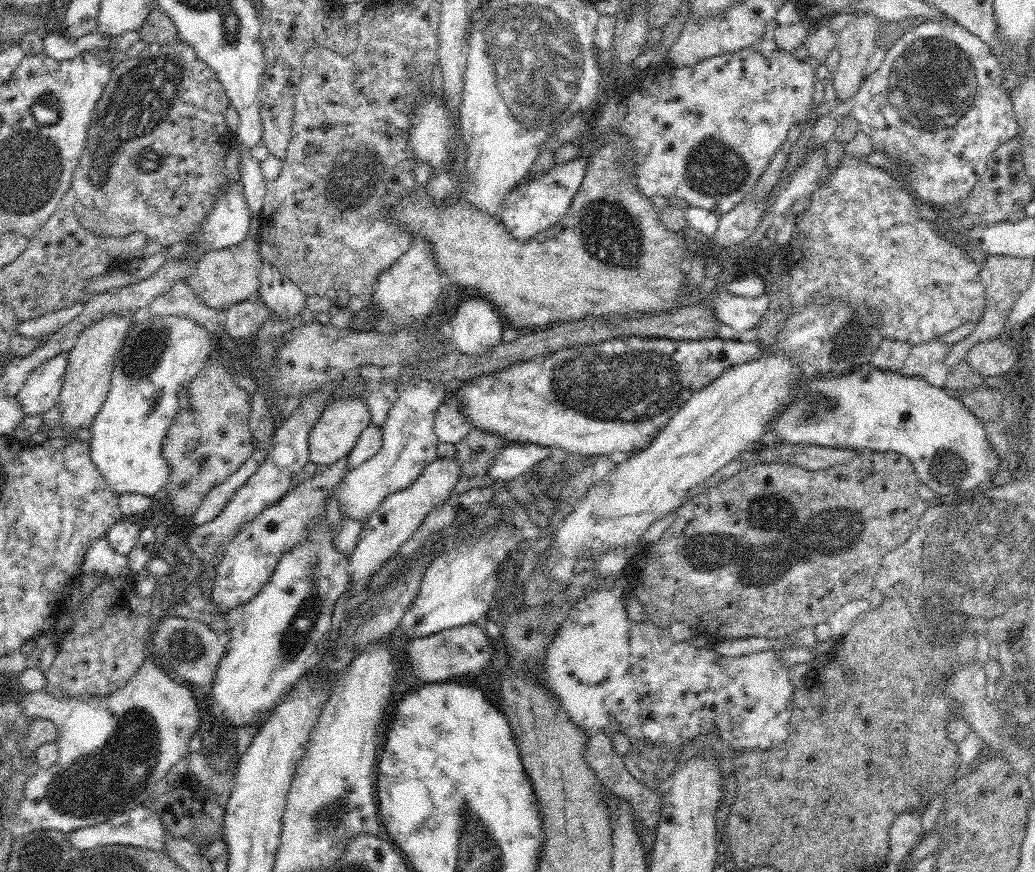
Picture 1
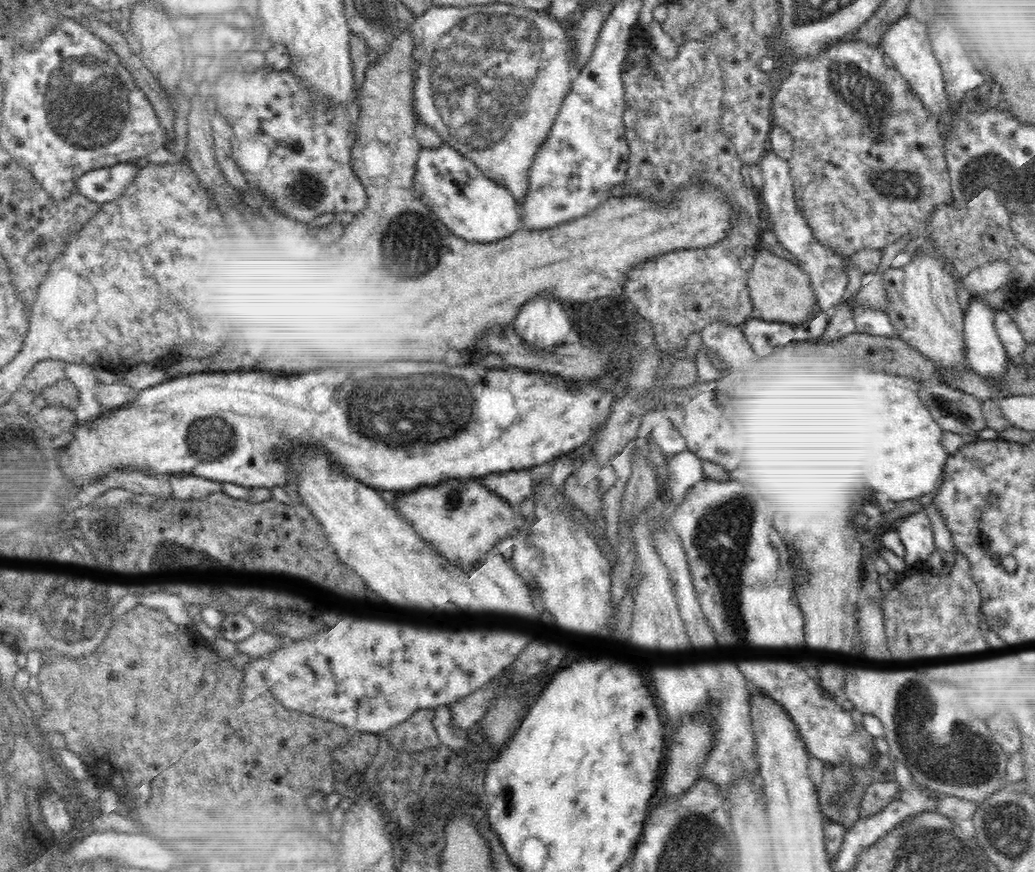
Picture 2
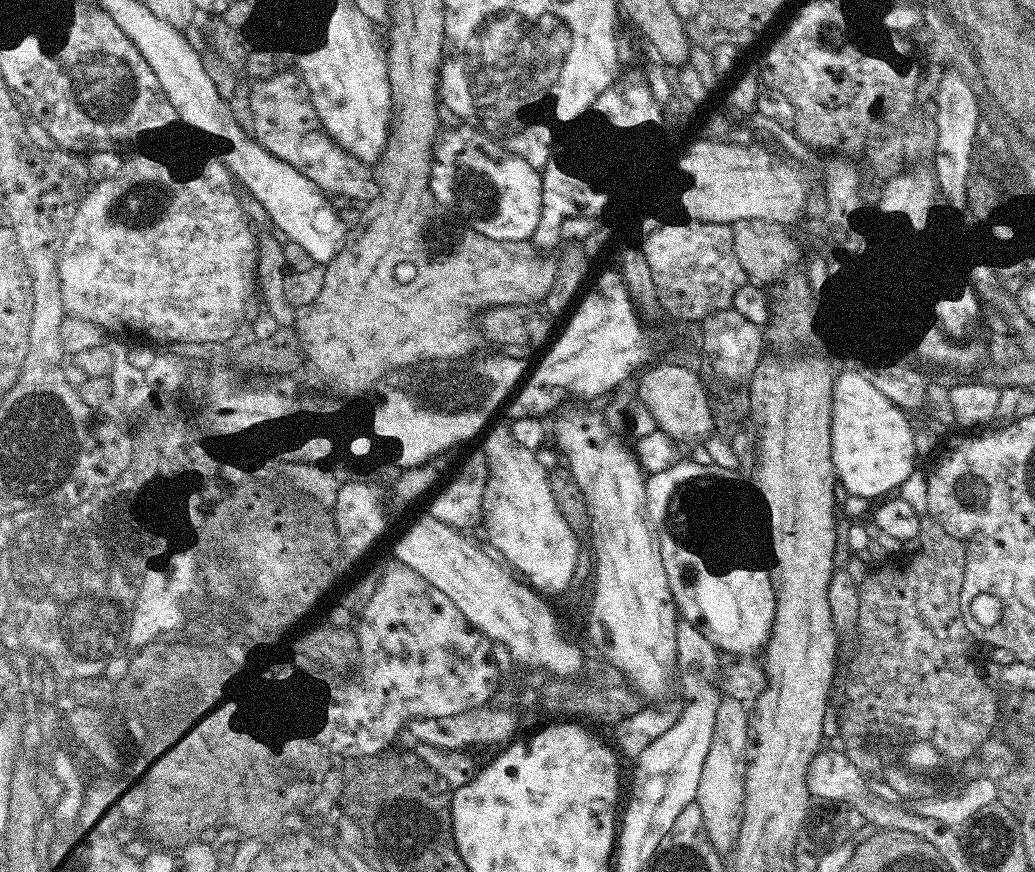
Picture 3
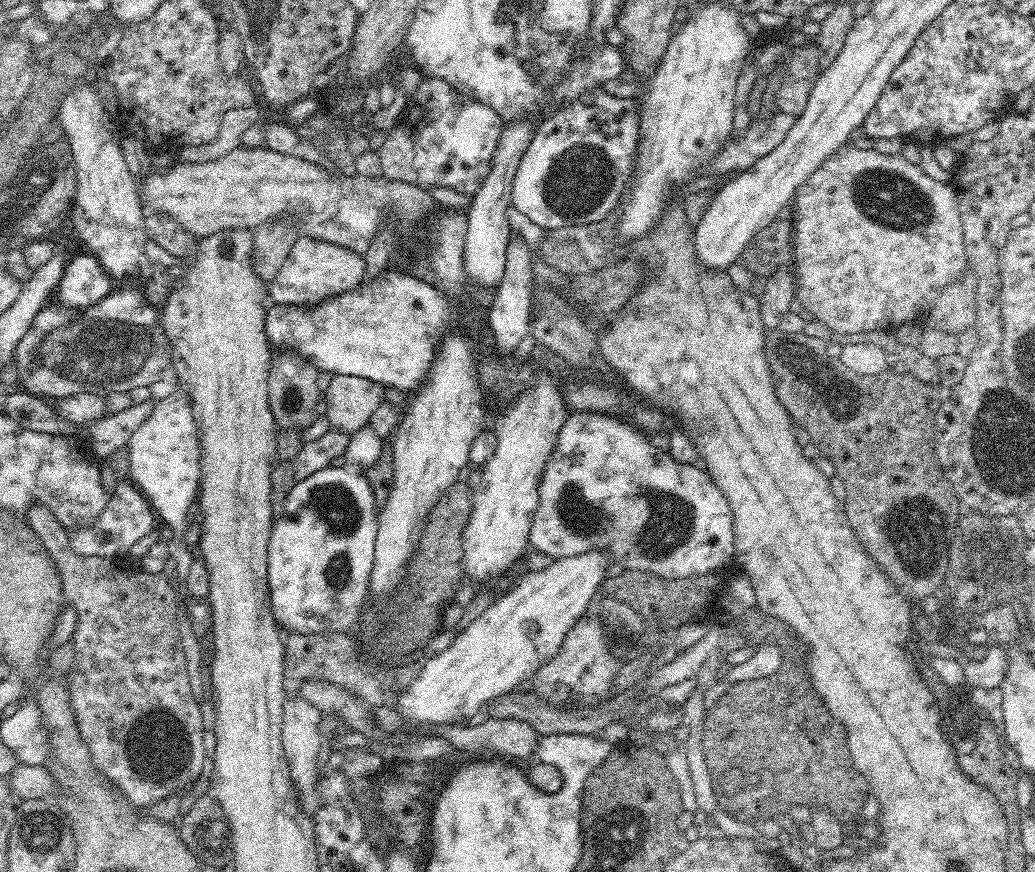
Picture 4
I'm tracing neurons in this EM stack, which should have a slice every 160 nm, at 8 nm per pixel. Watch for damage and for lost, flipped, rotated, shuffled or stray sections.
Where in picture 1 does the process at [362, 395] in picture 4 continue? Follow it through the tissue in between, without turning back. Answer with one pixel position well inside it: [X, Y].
[338, 426]

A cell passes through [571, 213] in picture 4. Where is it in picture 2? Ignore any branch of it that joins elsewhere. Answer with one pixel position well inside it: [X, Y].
[475, 208]

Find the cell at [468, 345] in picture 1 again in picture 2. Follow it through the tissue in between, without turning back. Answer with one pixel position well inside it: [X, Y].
[543, 322]

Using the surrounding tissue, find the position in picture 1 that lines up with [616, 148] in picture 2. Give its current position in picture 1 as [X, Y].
[403, 130]

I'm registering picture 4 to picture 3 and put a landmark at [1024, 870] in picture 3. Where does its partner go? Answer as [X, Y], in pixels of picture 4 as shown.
[8, 871]

